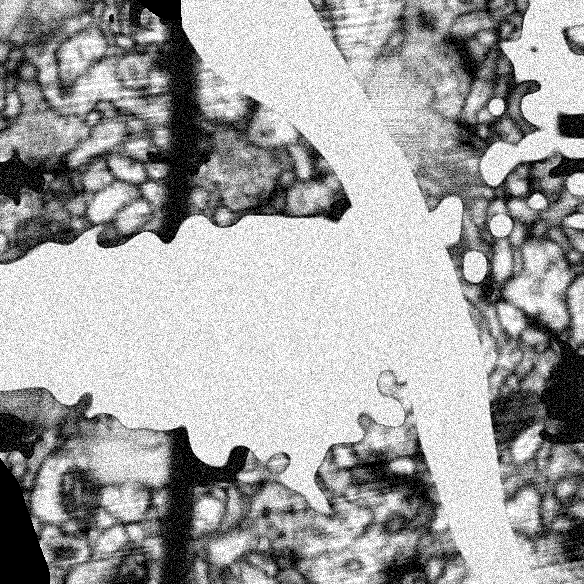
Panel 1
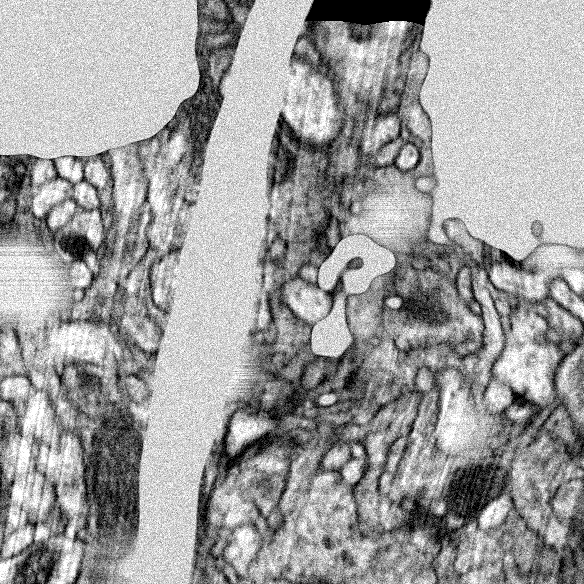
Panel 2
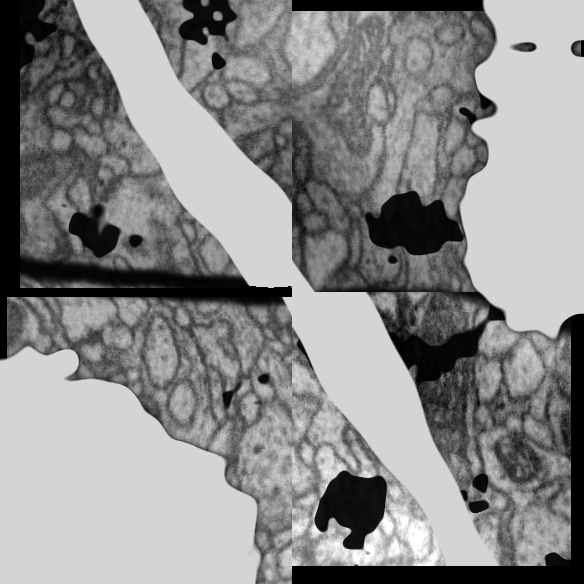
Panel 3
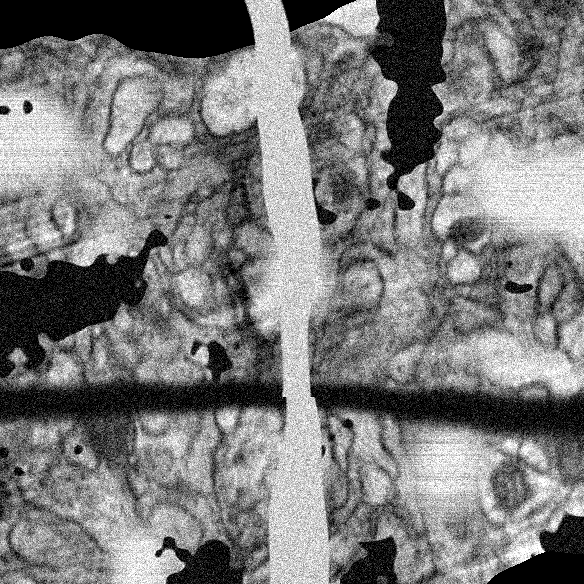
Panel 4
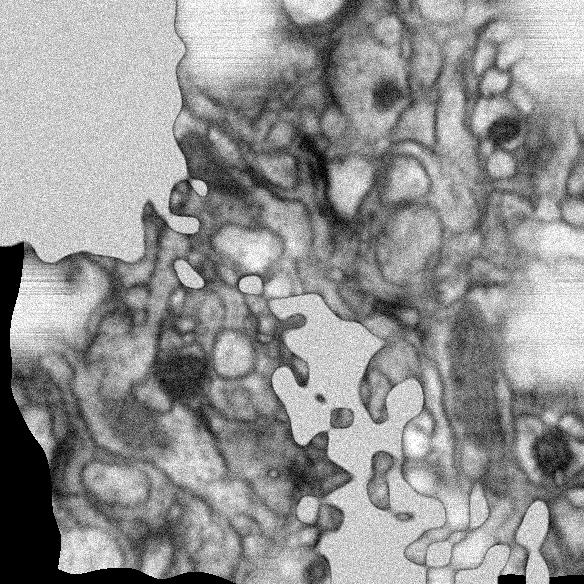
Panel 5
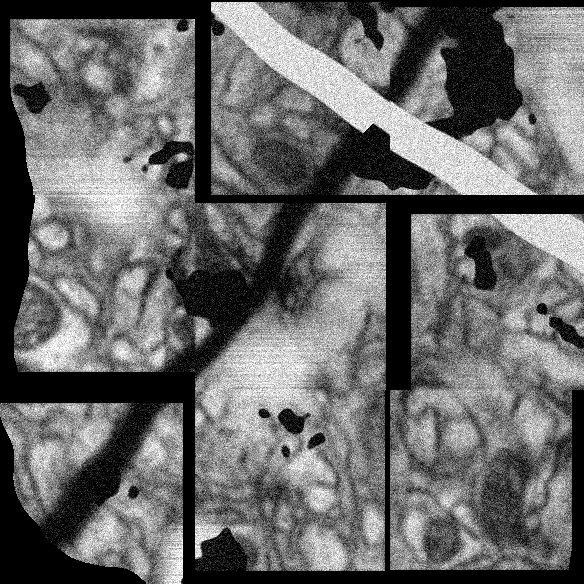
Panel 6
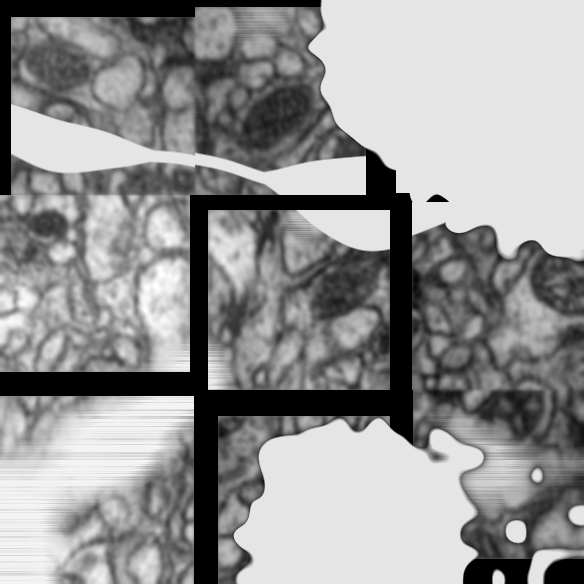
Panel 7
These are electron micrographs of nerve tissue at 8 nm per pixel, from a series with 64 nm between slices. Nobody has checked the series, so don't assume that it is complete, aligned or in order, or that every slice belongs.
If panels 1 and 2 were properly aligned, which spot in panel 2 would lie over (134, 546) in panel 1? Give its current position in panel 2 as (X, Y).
(38, 548)

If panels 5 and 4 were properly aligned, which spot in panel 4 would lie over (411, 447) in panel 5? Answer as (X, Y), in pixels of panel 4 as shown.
(380, 492)

